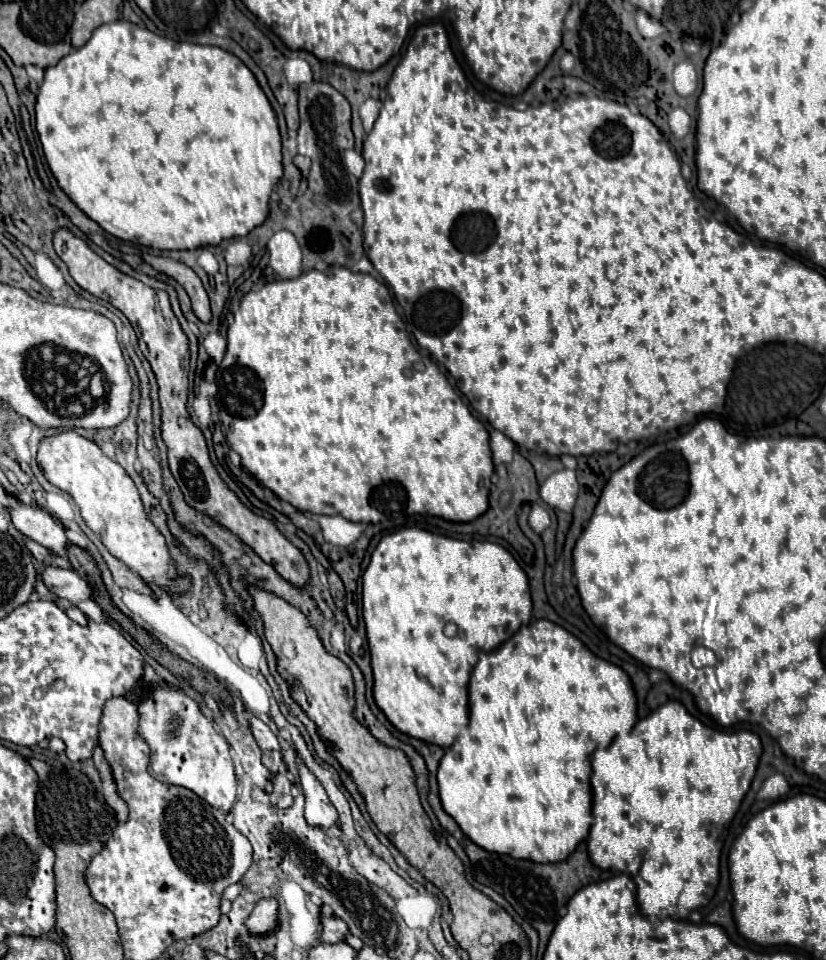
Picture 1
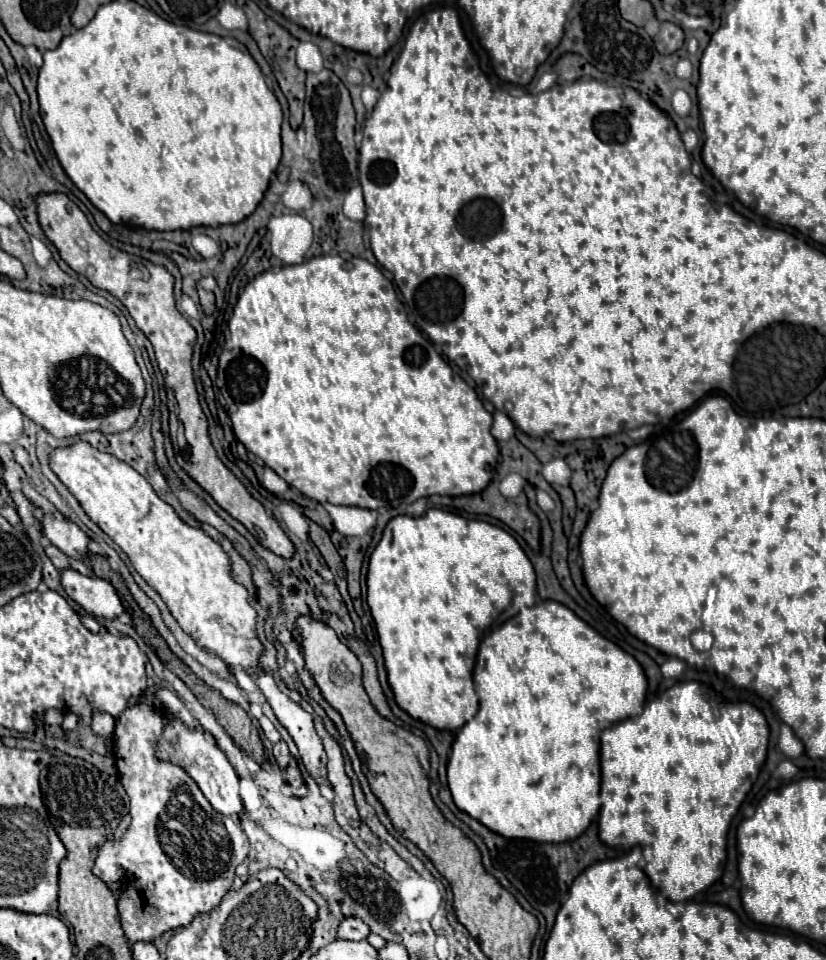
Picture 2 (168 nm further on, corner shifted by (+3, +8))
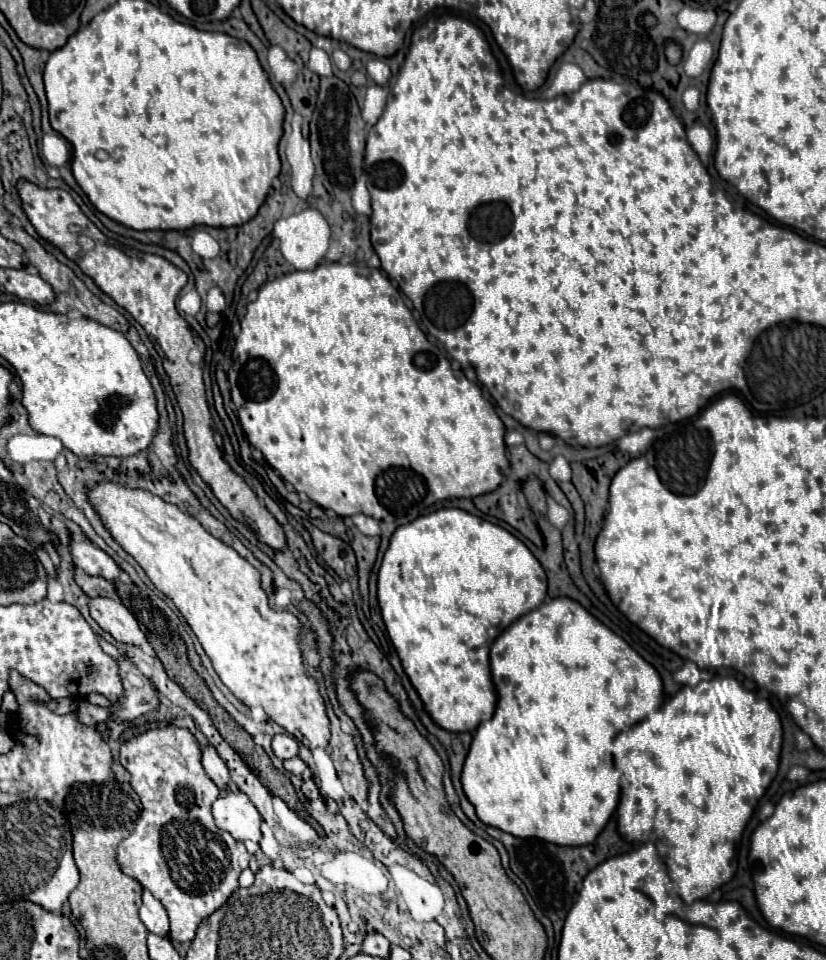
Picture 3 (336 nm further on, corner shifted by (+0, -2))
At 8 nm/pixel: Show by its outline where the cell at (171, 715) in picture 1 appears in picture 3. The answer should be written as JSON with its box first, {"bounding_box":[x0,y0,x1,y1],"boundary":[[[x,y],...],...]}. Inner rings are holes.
{"bounding_box":[213,790,263,842],"boundary":[[[241,790],[221,792],[221,796],[213,804],[213,818],[215,818],[215,824],[221,830],[227,830],[235,840],[253,840],[253,842],[261,840],[261,822],[263,822],[263,818],[261,818],[259,810],[251,804],[251,800]]]}

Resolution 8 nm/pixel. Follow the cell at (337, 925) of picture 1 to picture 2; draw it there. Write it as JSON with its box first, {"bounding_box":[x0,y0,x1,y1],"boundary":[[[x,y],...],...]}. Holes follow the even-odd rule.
{"bounding_box":[338,918,370,940],"boundary":[[[344,918],[338,926],[338,938],[344,940],[364,940],[370,934],[370,928],[358,918]]]}

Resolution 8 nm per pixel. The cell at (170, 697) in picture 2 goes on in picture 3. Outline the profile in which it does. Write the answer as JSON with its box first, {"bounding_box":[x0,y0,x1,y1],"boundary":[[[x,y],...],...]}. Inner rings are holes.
{"bounding_box":[203,746,233,790],"boundary":[[[211,746],[203,748],[203,768],[205,768],[207,776],[217,784],[219,790],[231,790],[233,788],[227,766],[223,764],[223,760],[217,756],[217,752]]]}

